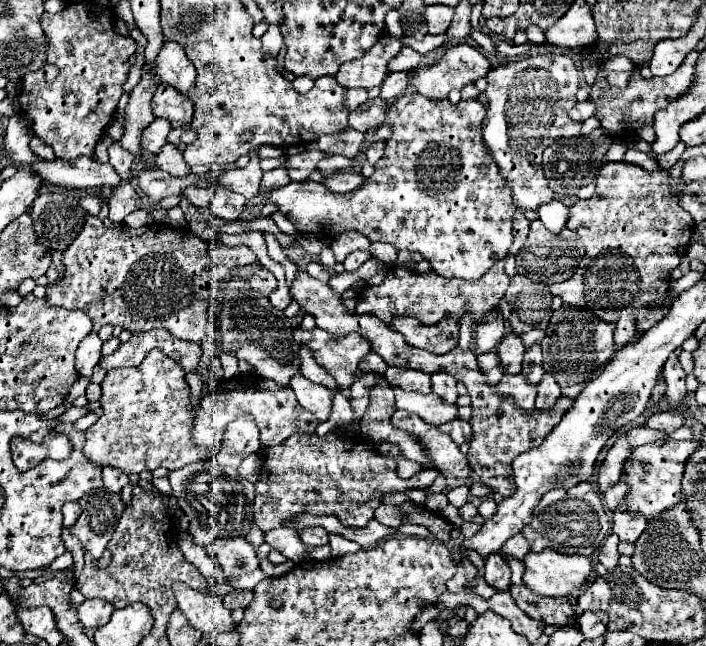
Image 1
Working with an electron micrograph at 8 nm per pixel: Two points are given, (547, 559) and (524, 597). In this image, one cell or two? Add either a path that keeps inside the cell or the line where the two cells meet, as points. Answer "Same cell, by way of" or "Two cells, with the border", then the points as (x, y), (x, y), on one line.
Two cells, with the border (523, 561), (526, 567), (526, 571), (523, 576), (523, 583), (528, 588), (531, 588), (536, 594), (540, 594), (540, 596), (568, 597)

